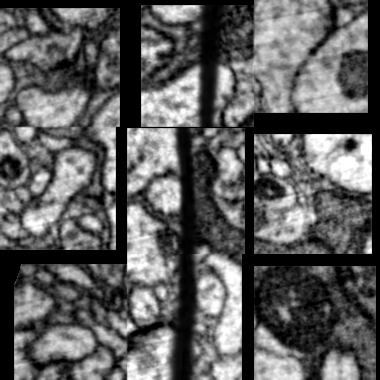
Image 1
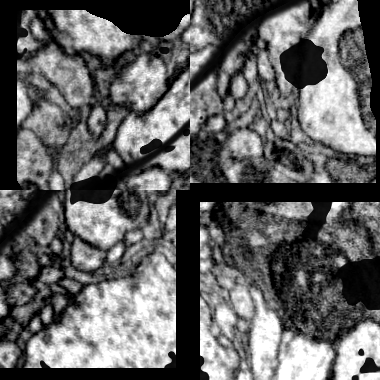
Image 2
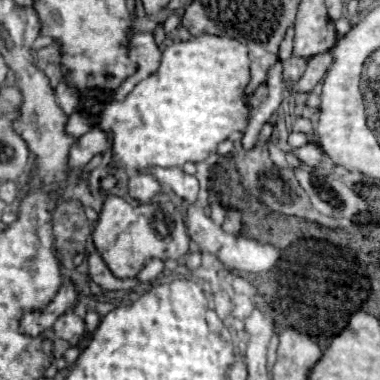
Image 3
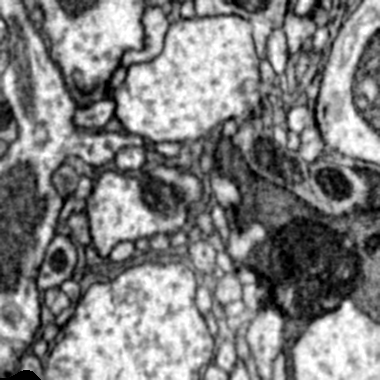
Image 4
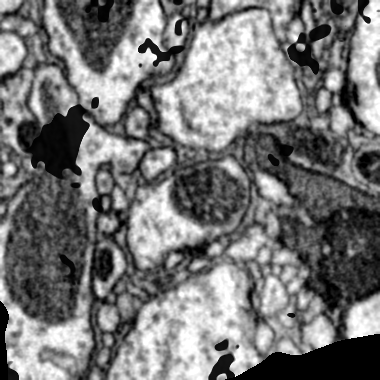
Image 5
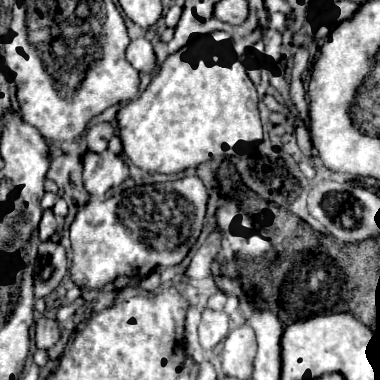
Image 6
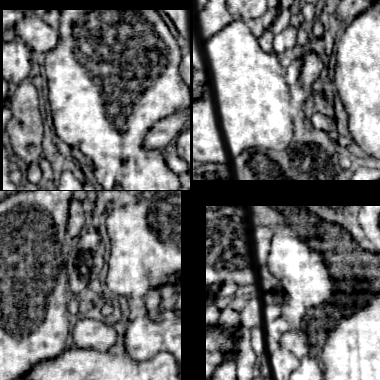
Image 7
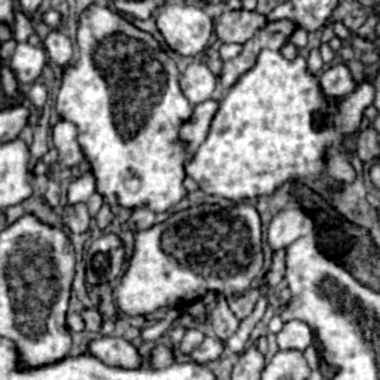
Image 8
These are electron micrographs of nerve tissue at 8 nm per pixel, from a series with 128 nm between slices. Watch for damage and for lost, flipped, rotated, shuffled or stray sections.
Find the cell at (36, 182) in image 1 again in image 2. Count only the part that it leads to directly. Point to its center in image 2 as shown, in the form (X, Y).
(93, 169)

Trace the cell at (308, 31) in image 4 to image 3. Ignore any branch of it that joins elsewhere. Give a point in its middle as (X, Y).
(294, 67)

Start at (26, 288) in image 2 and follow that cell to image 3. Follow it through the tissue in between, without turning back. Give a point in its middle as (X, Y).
(69, 327)

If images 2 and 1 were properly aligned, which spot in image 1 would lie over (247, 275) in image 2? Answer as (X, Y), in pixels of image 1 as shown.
(226, 286)

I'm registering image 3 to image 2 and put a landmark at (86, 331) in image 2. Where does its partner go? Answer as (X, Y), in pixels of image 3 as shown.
(109, 354)

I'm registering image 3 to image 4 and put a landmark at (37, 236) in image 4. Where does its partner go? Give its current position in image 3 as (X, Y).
(51, 269)

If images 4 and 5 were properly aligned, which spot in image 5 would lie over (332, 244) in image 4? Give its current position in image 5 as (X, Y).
(371, 227)

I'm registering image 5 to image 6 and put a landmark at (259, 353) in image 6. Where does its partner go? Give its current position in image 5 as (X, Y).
(326, 322)

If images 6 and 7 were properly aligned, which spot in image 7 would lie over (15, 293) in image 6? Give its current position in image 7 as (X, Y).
(50, 298)

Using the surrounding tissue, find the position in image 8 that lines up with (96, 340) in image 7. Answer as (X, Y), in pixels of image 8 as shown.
(105, 356)

